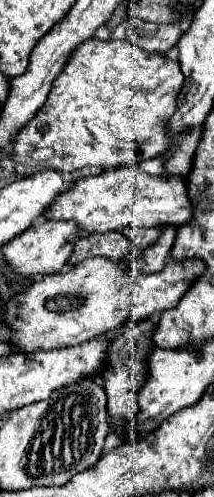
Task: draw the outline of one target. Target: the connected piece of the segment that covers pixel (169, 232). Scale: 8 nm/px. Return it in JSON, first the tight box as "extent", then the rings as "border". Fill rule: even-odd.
{"extent":[131,227,175,275],"border":[[[165,227],[163,235],[159,237],[159,241],[155,245],[151,245],[149,249],[143,251],[143,255],[135,257],[131,261],[131,275],[141,275],[141,273],[155,273],[161,271],[165,265],[165,259],[171,251],[171,245],[175,241],[175,227]]]}

